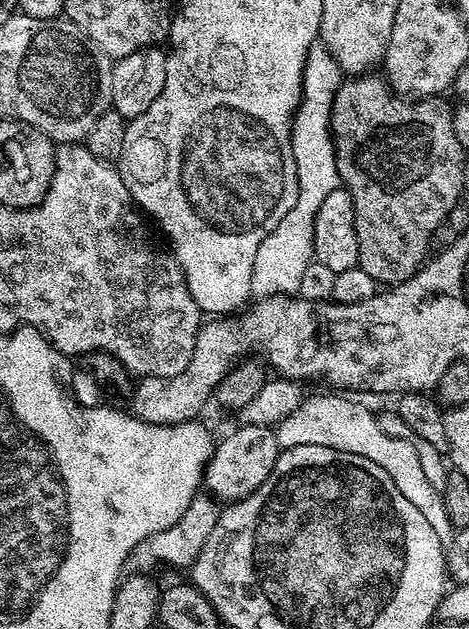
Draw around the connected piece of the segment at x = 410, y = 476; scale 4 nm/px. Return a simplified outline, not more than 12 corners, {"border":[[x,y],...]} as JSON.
{"border":[[340,392],[301,397],[274,433],[375,467],[411,509],[442,510],[409,439]]}

